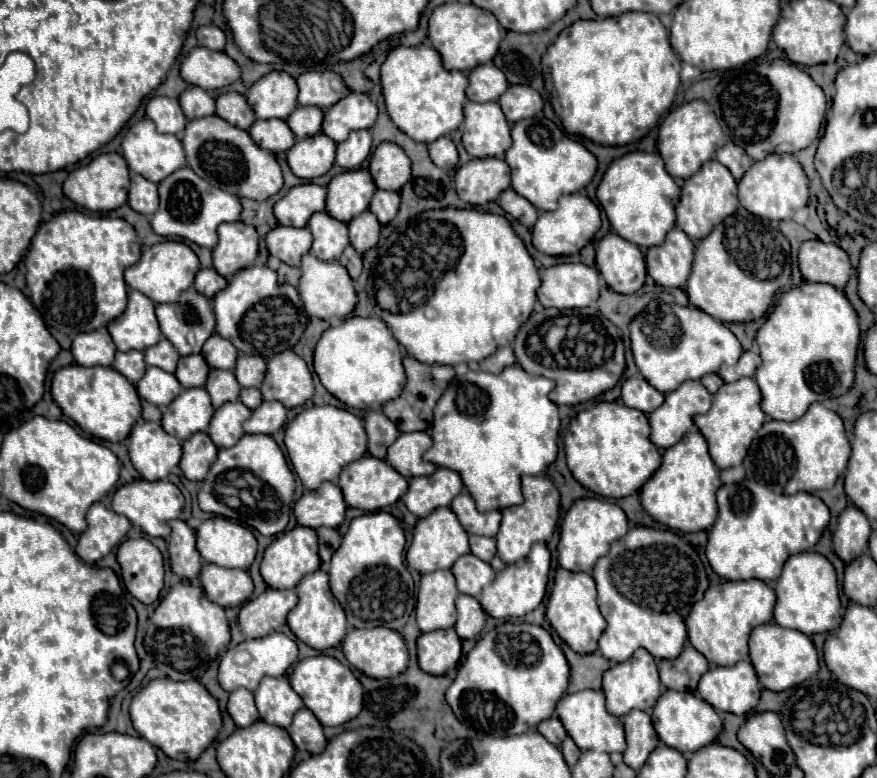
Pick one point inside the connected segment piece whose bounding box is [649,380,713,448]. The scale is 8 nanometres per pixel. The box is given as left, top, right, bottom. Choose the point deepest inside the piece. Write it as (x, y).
(674, 417)

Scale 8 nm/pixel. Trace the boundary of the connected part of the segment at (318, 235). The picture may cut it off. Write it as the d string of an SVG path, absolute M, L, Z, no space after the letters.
M317 212L309 220L309 230L313 234L313 254L321 260L339 260L345 244L349 244L347 224L331 218L327 212Z

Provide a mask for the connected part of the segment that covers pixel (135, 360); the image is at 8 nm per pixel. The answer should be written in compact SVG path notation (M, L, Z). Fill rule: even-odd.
M129 350L129 352L117 352L115 354L115 364L113 368L123 374L129 382L137 384L137 380L141 380L141 376L145 374L145 354L141 350Z

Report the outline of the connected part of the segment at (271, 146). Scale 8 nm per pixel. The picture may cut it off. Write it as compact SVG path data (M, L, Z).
M271 118L271 120L255 120L253 126L249 128L249 134L253 140L271 152L287 152L295 144L293 132L289 132L289 126L281 118Z

